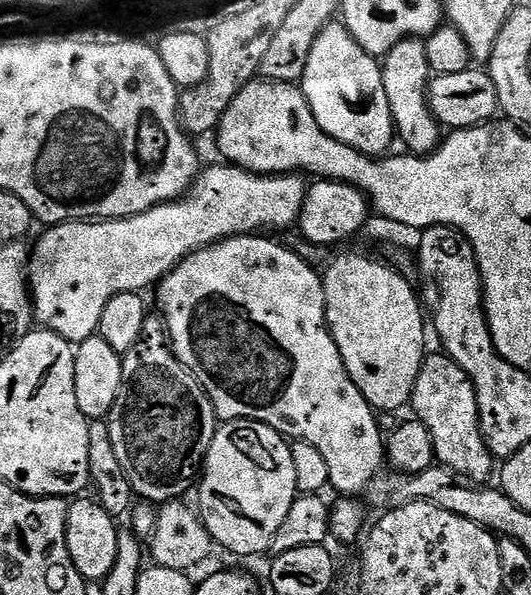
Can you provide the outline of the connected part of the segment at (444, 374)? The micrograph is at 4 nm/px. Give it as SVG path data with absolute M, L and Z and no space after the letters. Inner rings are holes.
M444 353L426 354L421 362L421 372L415 381L411 408L416 422L422 423L431 433L433 454L436 462L443 467L449 467L453 474L473 485L486 482L489 474L494 474L495 460L487 449L485 438L479 425L479 405L475 397L475 389L455 365L455 361Z

